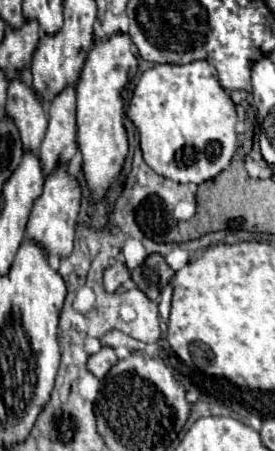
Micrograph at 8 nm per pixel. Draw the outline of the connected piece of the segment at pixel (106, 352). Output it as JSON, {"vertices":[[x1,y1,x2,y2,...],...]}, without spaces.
{"vertices":[[102,347,96,355,90,355,90,357,88,357,86,367,88,367,88,371,90,371,94,377,102,379,116,361,118,361,118,359,116,359,114,349,112,349,112,347]]}

